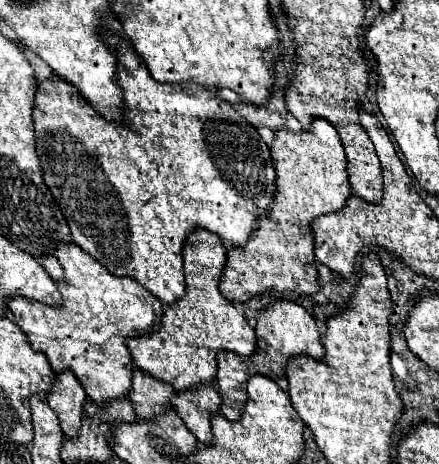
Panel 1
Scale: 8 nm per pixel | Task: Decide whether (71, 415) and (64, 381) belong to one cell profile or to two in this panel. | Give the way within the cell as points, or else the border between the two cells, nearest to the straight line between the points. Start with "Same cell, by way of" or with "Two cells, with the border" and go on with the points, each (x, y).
Same cell, by way of (73, 414), (78, 393)

